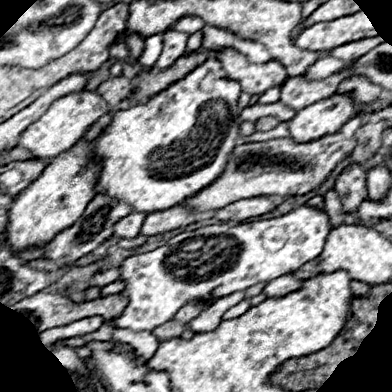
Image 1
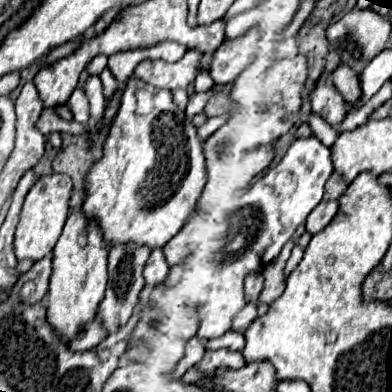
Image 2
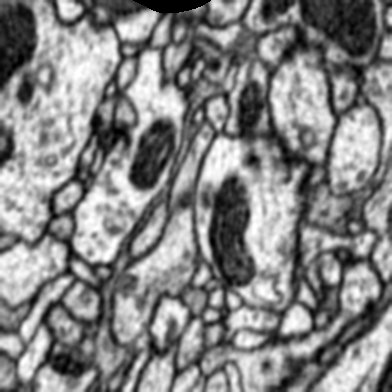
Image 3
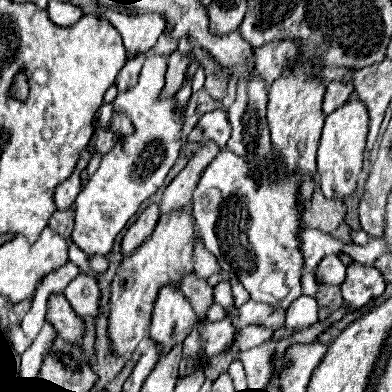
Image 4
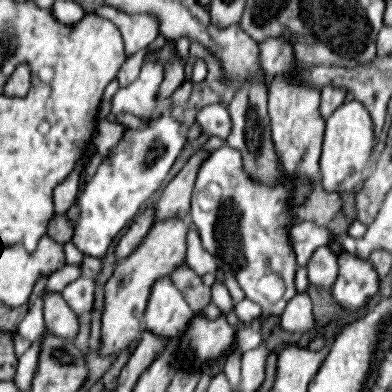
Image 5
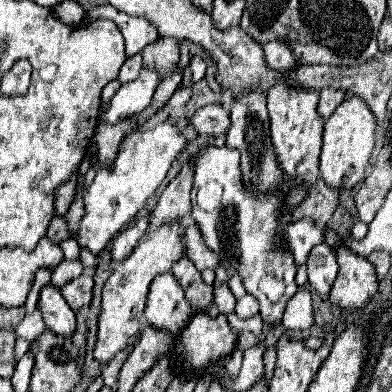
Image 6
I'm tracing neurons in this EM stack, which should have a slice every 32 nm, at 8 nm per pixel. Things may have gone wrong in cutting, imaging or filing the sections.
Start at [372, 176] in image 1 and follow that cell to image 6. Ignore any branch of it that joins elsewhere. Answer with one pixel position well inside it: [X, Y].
[59, 320]

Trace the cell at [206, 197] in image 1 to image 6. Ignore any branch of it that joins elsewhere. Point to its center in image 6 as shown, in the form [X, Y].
[124, 299]

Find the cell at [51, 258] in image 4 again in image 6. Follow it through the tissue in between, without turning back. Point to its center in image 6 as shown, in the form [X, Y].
[7, 275]

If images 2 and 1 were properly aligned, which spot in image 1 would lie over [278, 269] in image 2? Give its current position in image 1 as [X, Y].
[220, 308]

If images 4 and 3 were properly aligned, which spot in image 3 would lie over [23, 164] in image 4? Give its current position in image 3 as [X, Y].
[18, 172]

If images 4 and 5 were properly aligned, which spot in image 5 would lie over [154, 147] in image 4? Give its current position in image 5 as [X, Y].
[158, 141]

